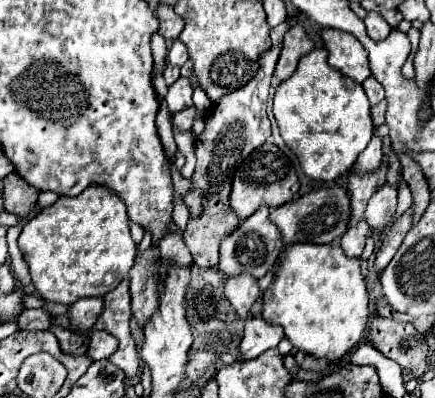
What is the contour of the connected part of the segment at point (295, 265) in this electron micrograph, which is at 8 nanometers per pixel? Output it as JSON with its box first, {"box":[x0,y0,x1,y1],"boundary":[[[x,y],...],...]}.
{"box":[263,243,369,363],"boundary":[[[297,243],[287,249],[273,283],[263,293],[263,319],[279,323],[297,351],[337,363],[363,337],[369,317],[369,297],[359,259],[351,259],[341,247]]]}

